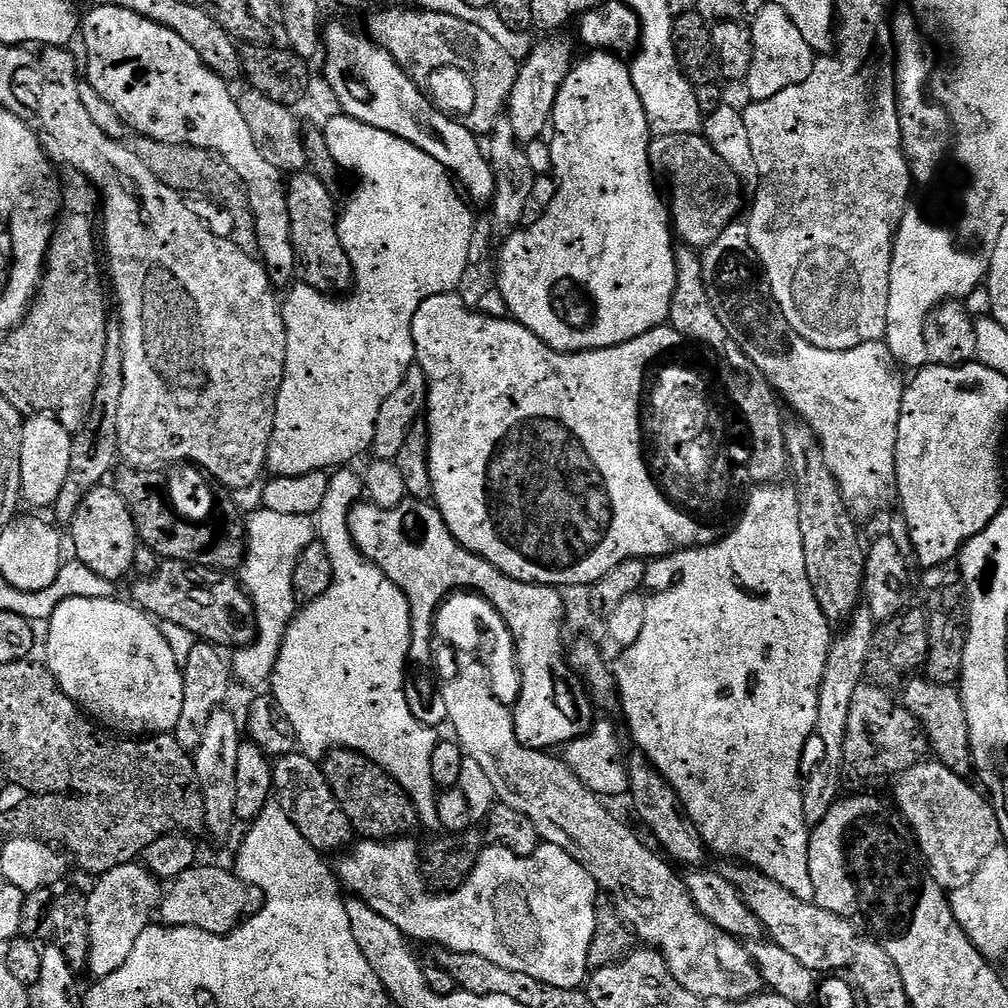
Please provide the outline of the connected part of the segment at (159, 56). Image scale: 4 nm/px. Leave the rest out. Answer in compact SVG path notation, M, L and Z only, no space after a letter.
M118 6L93 7L89 16L82 20L82 40L88 47L87 83L92 85L114 110L122 117L133 133L149 136L158 142L174 142L189 144L199 148L208 148L217 152L244 180L248 188L248 206L252 220L256 223L256 240L260 243L259 259L267 265L268 275L273 281L288 280L294 276L297 267L296 251L292 245L292 222L288 209L286 180L279 168L270 166L266 158L262 158L262 150L254 142L250 134L250 126L246 126L242 118L242 110L237 97L232 96L229 85L217 72L212 72L202 62L202 58L174 30L152 20L139 16L134 10L126 10Z

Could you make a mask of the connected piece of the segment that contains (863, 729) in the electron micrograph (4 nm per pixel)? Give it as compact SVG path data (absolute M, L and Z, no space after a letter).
M871 682L859 684L854 690L854 702L850 702L850 718L846 722L843 774L843 779L856 787L853 789L868 790L879 780L891 781L929 755L928 740L914 714L892 696L895 695L889 689Z

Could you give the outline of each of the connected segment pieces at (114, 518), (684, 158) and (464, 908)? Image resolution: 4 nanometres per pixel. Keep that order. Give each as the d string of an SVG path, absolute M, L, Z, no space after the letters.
M101 486L90 490L82 498L82 506L70 525L72 531L72 548L75 559L90 566L94 574L113 582L120 582L124 575L134 568L134 552L138 543L134 518L115 487Z
M700 134L657 136L649 143L648 157L653 173L666 189L675 235L679 239L681 236L684 239L681 241L691 248L706 250L714 238L739 217L736 215L744 204L745 185L741 184L734 170L722 162L722 154L718 154L718 150L714 150L714 146Z
M412 838L361 839L359 843L339 857L339 883L347 891L349 888L353 897L378 910L386 922L394 922L394 926L398 926L400 933L408 937L409 941L440 944L436 946L449 952L482 954L482 958L490 958L490 962L498 962L498 966L506 966L506 970L530 974L530 978L538 978L538 982L546 982L550 986L579 989L587 981L590 975L588 955L596 929L598 885L577 860L566 854L566 850L541 843L534 854L519 856L505 848L485 847L470 878L460 889L437 894L429 889L421 873L422 852L418 844L416 848Z

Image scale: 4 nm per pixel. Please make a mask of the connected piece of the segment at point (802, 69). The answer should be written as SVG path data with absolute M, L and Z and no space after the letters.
M766 2L762 10L750 21L752 41L754 42L754 62L750 66L750 74L746 81L749 97L752 100L774 98L774 94L782 94L790 86L798 86L810 78L810 70L814 70L818 56L813 52L806 38L798 31L798 26L790 22L790 14L782 10L774 2Z

